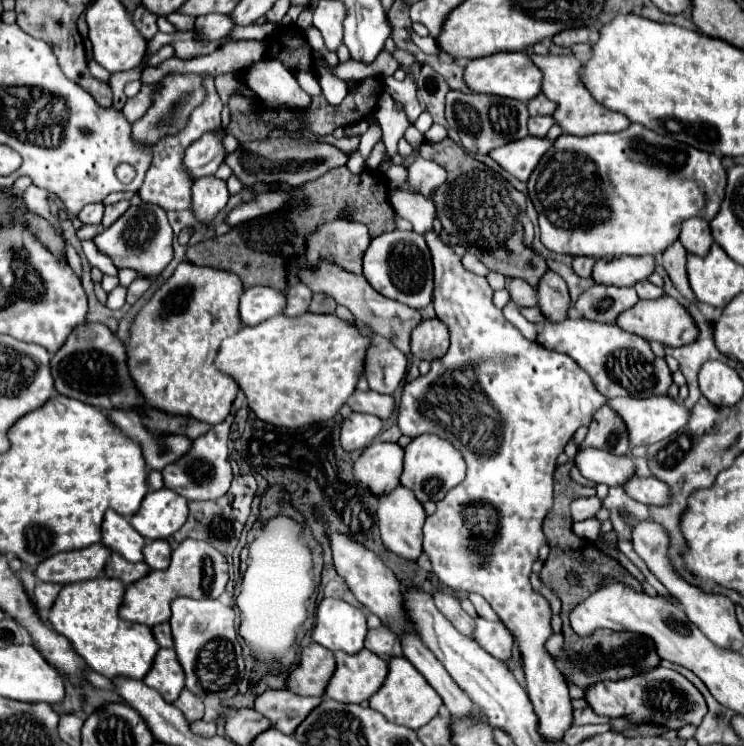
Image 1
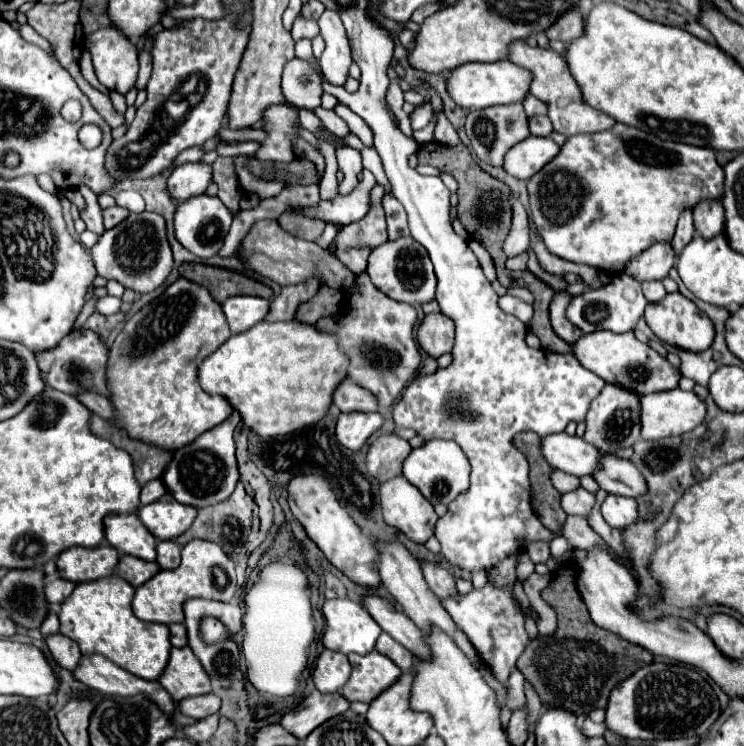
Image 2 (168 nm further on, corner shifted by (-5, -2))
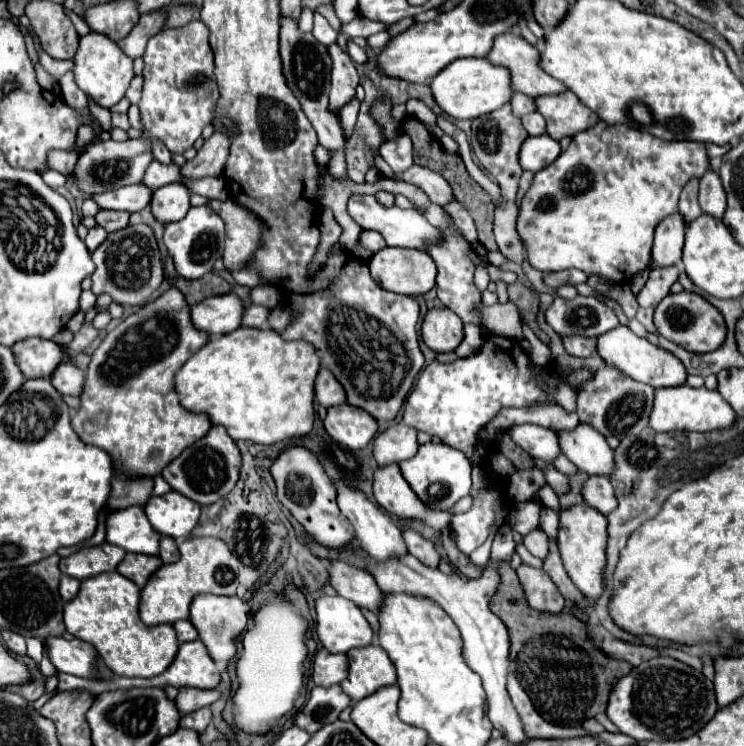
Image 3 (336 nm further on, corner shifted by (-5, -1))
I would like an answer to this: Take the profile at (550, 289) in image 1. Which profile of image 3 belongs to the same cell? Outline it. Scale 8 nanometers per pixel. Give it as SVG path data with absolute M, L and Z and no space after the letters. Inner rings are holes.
M572 335L568 339L562 339L564 349L572 357L590 357L596 353L596 339L584 339L578 335Z

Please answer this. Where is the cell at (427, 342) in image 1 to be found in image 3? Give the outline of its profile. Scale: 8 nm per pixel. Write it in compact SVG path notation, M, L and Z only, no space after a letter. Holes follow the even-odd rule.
M446 307L430 309L422 323L422 339L436 353L456 351L464 339L462 319Z

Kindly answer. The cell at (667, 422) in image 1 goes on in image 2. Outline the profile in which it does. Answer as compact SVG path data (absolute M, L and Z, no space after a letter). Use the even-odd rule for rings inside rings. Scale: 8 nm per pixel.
M680 388L668 392L654 392L648 396L640 396L640 420L642 420L642 438L644 440L660 440L666 436L680 436L684 432L694 430L702 424L706 416L704 402L694 392L684 392Z

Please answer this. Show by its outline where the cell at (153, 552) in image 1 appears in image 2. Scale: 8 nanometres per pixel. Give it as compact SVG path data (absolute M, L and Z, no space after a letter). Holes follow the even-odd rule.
M172 540L166 542L158 542L156 544L156 562L160 564L162 570L174 570L180 564L180 546Z

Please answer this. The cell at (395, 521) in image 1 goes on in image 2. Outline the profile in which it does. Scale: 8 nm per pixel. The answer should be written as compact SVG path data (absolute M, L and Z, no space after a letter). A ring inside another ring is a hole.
M404 476L388 480L380 486L380 506L384 522L406 538L426 544L434 534L434 524L438 520L432 504L420 496L418 488L412 488Z

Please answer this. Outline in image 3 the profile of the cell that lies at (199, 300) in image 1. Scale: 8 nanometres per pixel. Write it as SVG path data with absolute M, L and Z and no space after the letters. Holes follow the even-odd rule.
M170 287L156 301L140 307L112 329L90 359L84 389L80 393L80 409L72 417L72 429L84 443L104 449L112 457L116 473L128 477L156 477L172 459L204 437L212 427L204 415L184 411L174 393L174 373L208 341L208 335L196 331L192 323L188 323L188 311L190 307L186 305L184 295Z

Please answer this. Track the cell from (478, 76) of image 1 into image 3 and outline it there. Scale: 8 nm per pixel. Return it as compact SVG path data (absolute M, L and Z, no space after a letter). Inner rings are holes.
M458 59L452 61L444 71L440 71L430 81L432 97L436 105L454 119L476 119L480 115L492 113L500 105L506 105L512 97L512 87L508 87L508 71L504 67L492 67L486 59Z

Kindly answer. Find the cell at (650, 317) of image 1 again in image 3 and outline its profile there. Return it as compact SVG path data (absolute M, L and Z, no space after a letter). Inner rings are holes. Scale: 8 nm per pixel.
M682 291L676 295L670 293L668 297L664 297L662 303L656 307L654 325L666 339L694 353L716 351L726 339L726 323L722 313L698 293L688 293L688 291Z

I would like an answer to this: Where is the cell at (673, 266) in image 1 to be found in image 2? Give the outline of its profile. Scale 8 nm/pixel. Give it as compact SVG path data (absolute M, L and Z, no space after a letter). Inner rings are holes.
M684 212L678 220L676 226L676 234L672 240L672 248L676 252L676 256L684 250L684 246L694 238L694 224L692 224L692 212Z

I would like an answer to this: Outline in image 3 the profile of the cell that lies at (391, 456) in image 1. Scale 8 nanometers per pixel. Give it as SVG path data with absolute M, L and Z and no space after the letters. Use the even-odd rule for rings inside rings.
M402 421L388 427L374 439L374 457L380 467L410 459L416 451L418 451L416 429L404 425Z

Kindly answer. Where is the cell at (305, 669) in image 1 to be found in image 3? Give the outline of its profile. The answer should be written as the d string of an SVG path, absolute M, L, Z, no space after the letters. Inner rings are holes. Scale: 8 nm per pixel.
M318 649L314 655L314 665L312 665L312 679L316 685L336 685L344 679L348 673L348 657L346 655L336 655L324 649Z

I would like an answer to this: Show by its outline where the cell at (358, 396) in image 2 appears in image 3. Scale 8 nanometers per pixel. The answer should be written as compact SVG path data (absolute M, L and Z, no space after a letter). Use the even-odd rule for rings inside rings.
M320 367L318 375L316 375L314 397L324 407L332 407L332 405L344 403L344 389L338 385L334 375L328 369L324 369L324 367Z

